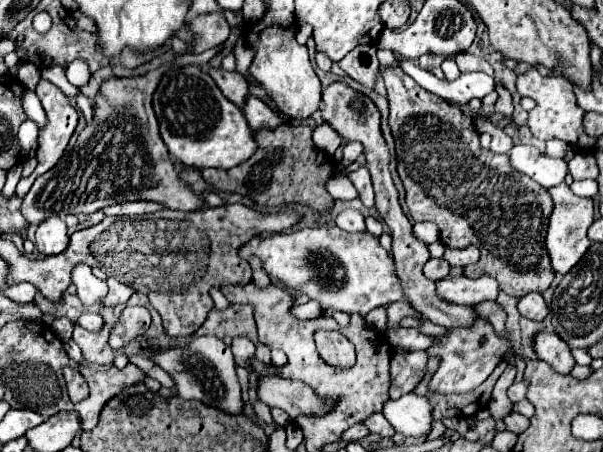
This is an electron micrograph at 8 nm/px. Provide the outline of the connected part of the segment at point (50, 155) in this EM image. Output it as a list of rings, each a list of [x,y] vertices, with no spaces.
[[[41,79],[35,93],[37,93],[37,97],[41,99],[41,105],[43,105],[49,121],[47,121],[45,129],[43,129],[41,135],[39,135],[39,149],[37,149],[37,161],[39,161],[39,165],[37,165],[37,169],[35,169],[29,177],[23,177],[23,179],[17,183],[17,197],[19,197],[19,199],[23,199],[23,197],[29,193],[29,187],[33,185],[33,181],[35,181],[39,175],[43,175],[45,171],[49,171],[51,167],[55,167],[55,163],[63,157],[65,147],[67,147],[67,143],[69,143],[75,127],[77,127],[77,111],[69,105],[69,99],[67,99],[67,95],[61,93],[61,89],[57,89],[57,87],[55,87],[51,81],[47,81],[47,79]]]

